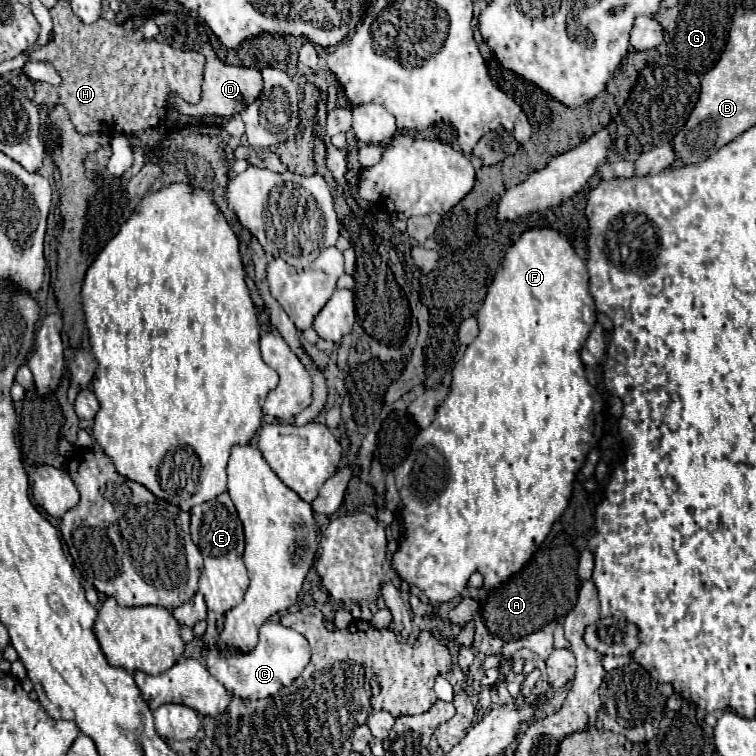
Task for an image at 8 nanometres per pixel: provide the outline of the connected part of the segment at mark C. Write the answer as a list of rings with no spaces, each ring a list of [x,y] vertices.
[[[266,621],[260,629],[260,641],[250,653],[222,653],[214,645],[206,649],[208,671],[240,699],[257,700],[276,695],[282,687],[300,677],[310,661],[308,641],[294,629],[278,621]]]

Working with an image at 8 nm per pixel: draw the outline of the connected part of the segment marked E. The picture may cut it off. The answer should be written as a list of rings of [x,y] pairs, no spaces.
[[[222,493],[208,503],[200,503],[192,507],[190,517],[192,517],[190,523],[192,541],[198,545],[204,557],[204,571],[200,575],[200,593],[204,595],[210,611],[226,613],[228,609],[236,607],[242,601],[248,589],[248,573],[242,563],[242,553],[244,553],[242,521],[238,519],[238,513],[228,493]]]

